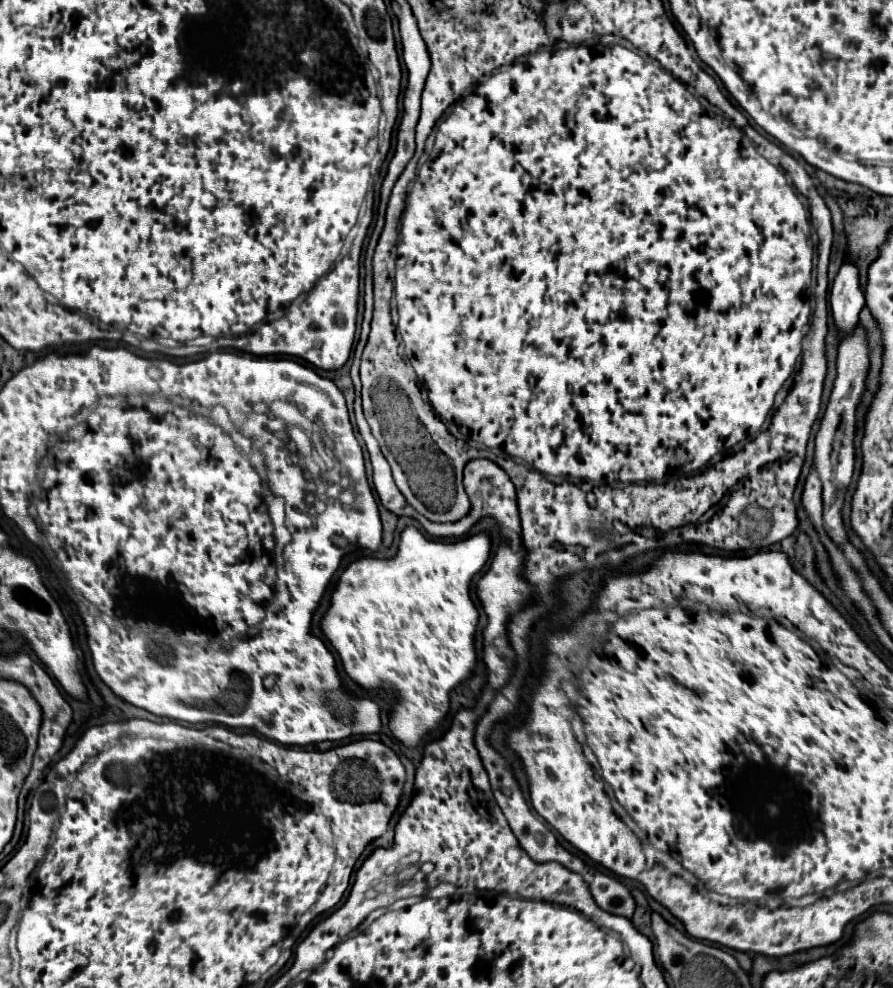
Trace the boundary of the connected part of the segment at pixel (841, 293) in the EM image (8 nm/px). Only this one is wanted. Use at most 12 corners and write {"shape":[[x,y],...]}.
{"shape":[[846,257],[830,305],[840,337],[856,327],[866,301],[858,267]]}

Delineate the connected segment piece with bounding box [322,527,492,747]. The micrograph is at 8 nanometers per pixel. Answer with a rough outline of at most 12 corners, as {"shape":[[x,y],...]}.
{"shape":[[402,531],[362,557],[322,631],[390,729],[438,733],[474,671],[470,581],[486,533]]}

